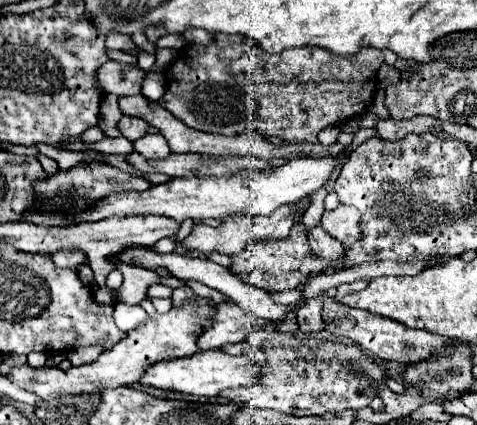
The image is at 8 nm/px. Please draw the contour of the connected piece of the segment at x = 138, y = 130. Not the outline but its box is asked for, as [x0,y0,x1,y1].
[118,116,148,142]

